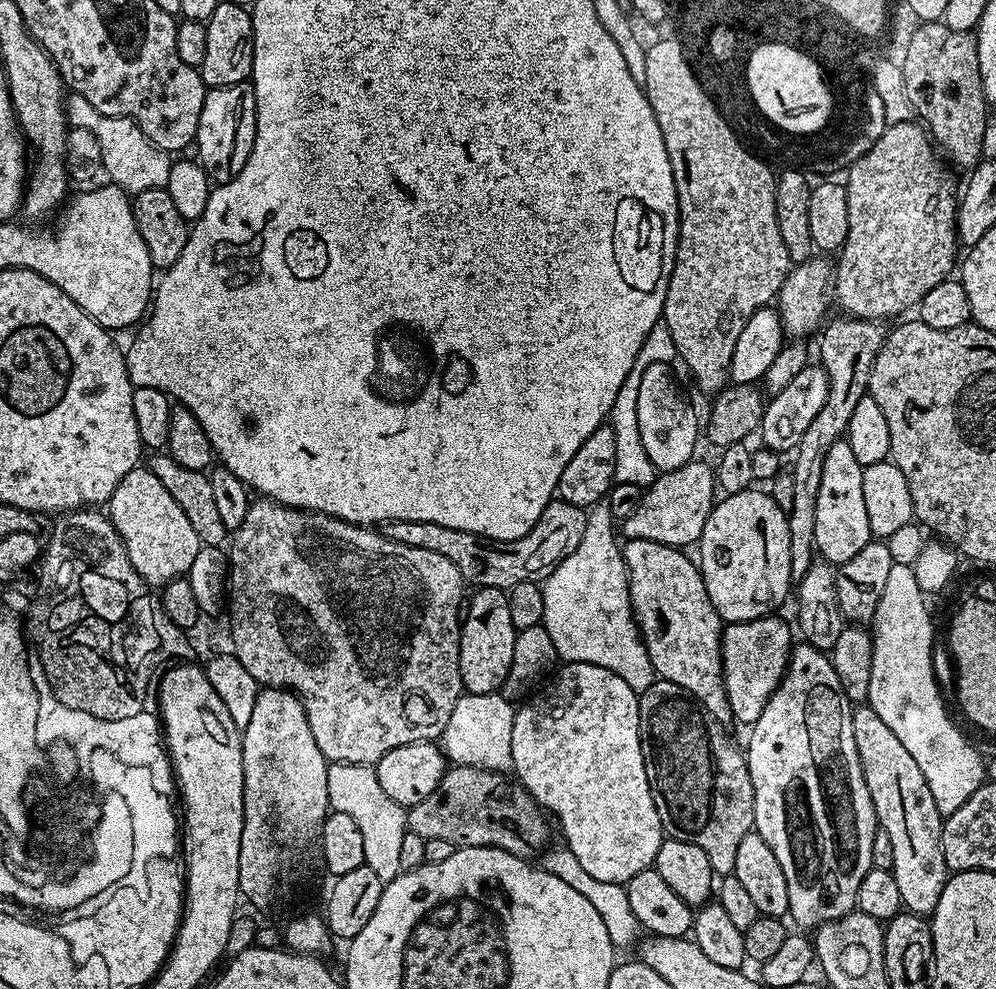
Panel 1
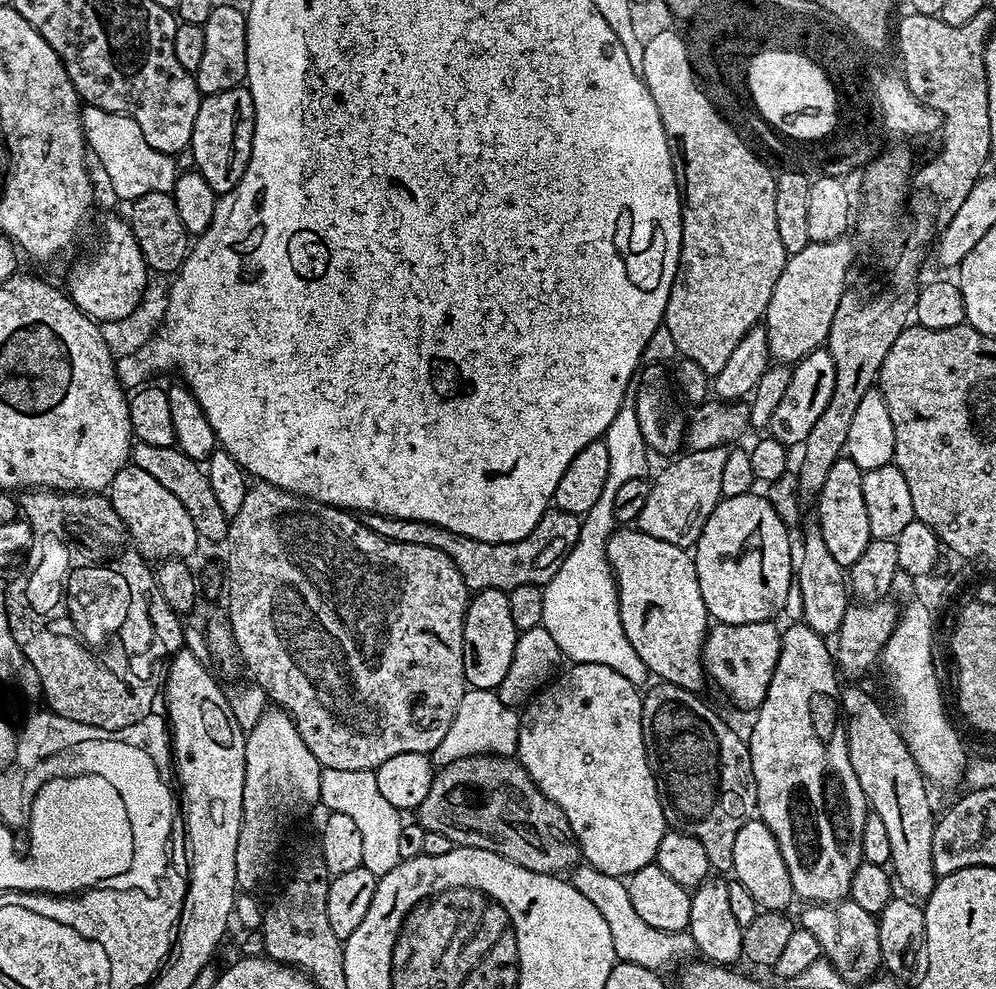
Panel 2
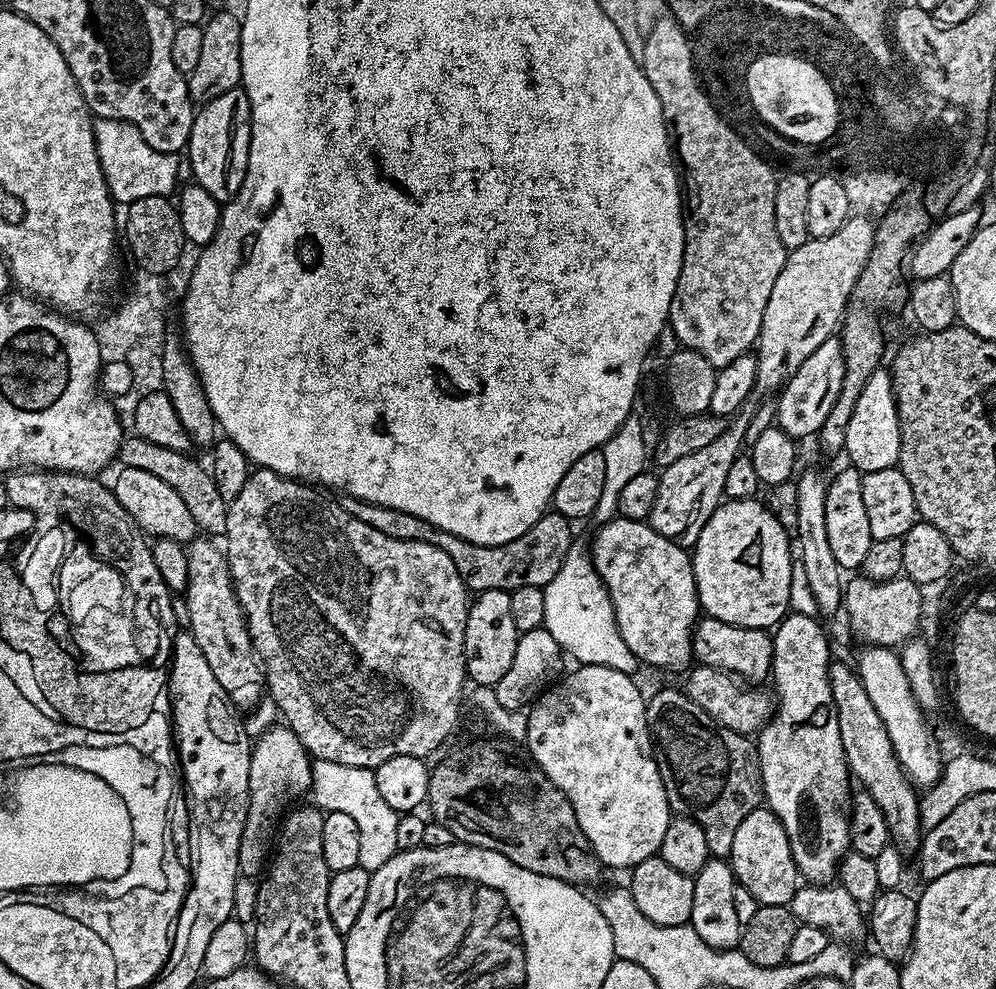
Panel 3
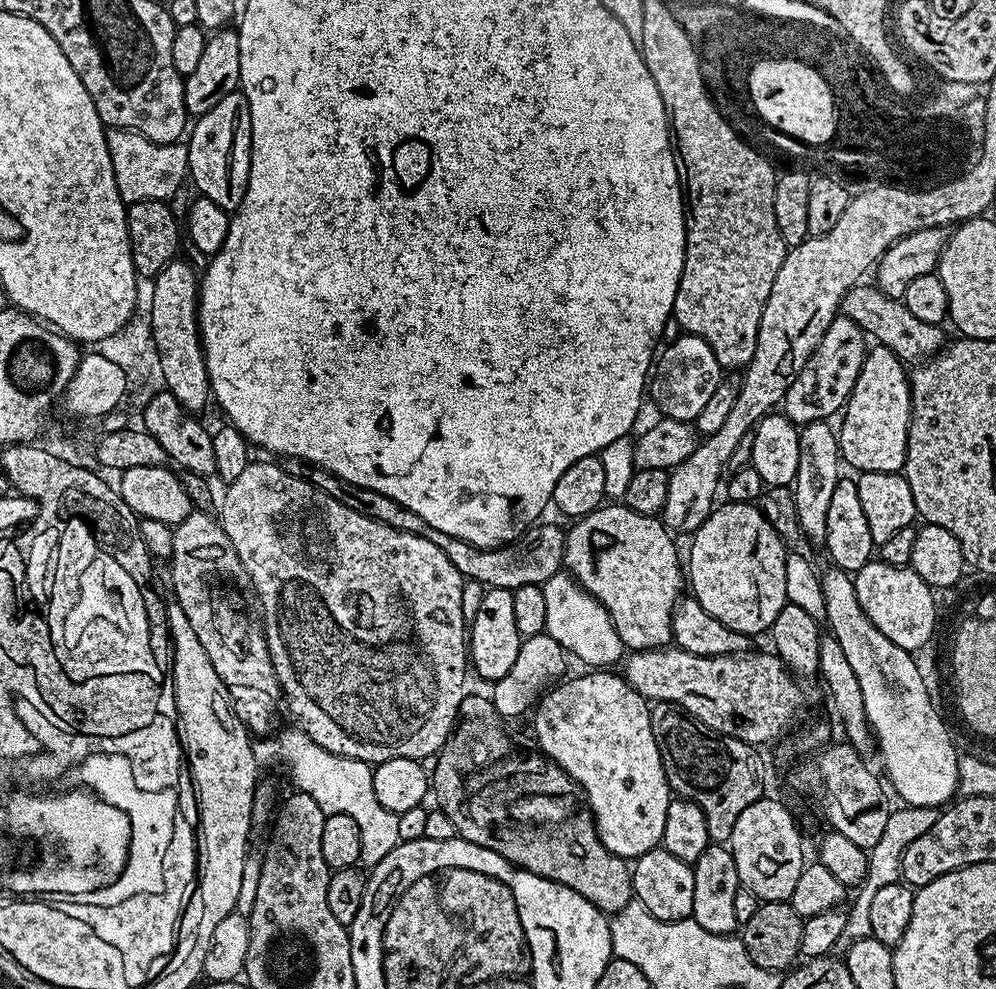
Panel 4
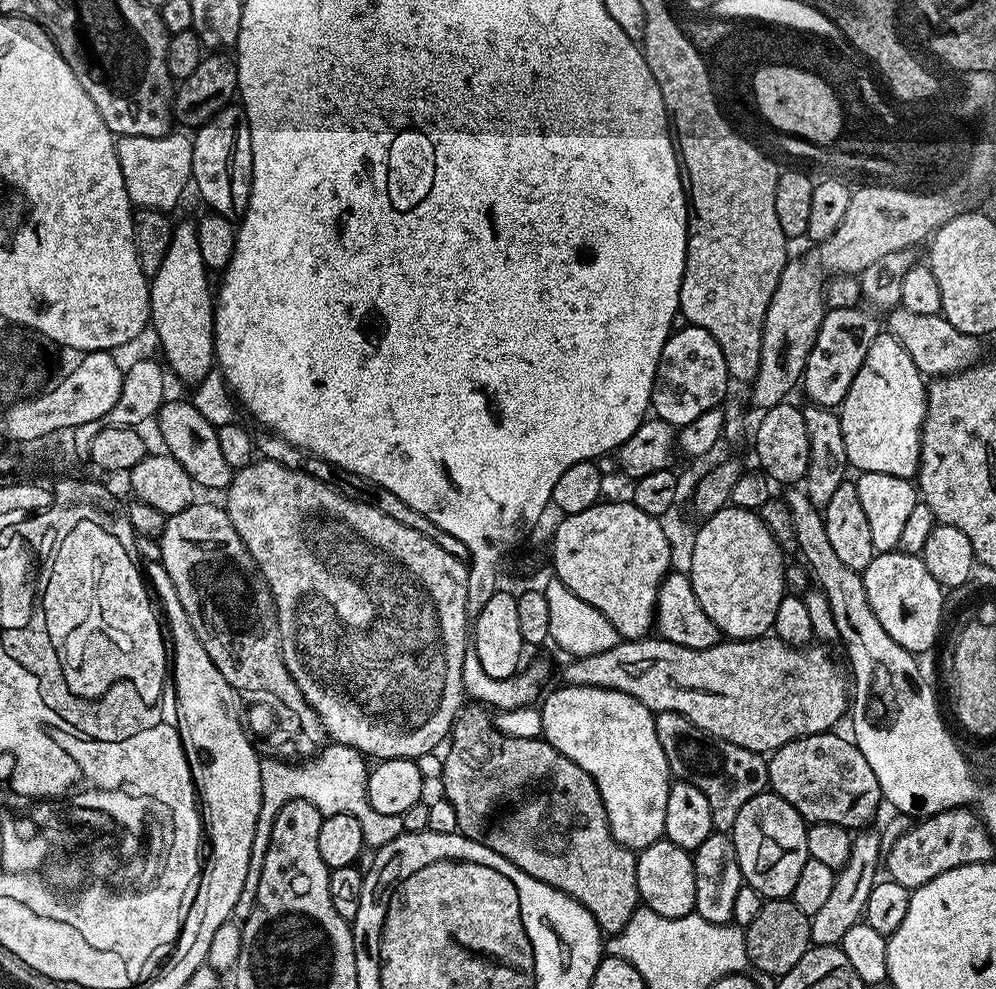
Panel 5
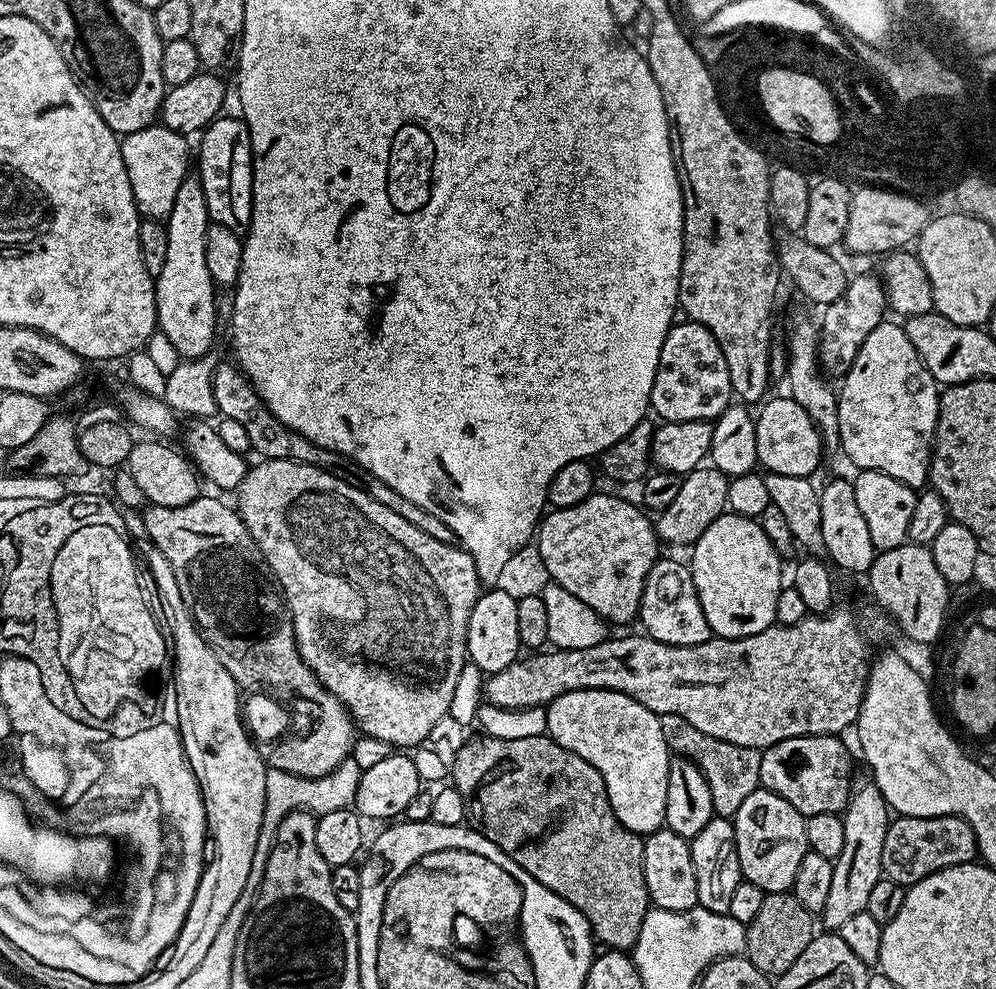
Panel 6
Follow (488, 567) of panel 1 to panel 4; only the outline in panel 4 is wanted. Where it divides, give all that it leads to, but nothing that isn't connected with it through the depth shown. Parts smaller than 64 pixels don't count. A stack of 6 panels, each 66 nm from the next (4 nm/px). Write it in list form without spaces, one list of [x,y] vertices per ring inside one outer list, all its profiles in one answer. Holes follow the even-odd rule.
[[[308,466],[303,469],[302,475],[305,480],[309,480],[314,487],[338,498],[342,506],[350,506],[350,510],[358,510],[358,514],[366,514],[394,530],[402,530],[414,534],[418,538],[426,538],[454,562],[454,566],[464,577],[465,581],[475,582],[480,586],[488,588],[510,588],[515,589],[527,584],[544,585],[552,575],[561,571],[564,559],[564,538],[565,529],[559,528],[556,524],[537,523],[528,529],[524,535],[510,544],[505,544],[503,548],[479,548],[473,544],[468,544],[464,540],[454,538],[443,530],[437,530],[426,522],[426,518],[418,518],[414,510],[406,510],[394,498],[386,498],[386,494],[378,494],[378,490],[370,490],[362,486],[354,486],[354,482],[346,482],[342,478],[332,475],[331,472],[319,466]]]

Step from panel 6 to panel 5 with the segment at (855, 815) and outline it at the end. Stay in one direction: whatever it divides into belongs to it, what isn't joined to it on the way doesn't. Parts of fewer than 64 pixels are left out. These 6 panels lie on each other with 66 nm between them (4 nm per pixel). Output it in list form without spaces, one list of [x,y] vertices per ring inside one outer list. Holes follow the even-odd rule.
[[[860,830],[852,837],[852,849],[846,866],[842,866],[835,873],[830,898],[826,898],[825,904],[810,917],[812,925],[810,934],[813,945],[835,944],[839,945],[846,934],[846,930],[855,924],[861,923],[864,915],[864,907],[873,886],[878,881],[876,866],[882,862],[882,847],[880,845],[880,832],[868,832],[872,830]]]

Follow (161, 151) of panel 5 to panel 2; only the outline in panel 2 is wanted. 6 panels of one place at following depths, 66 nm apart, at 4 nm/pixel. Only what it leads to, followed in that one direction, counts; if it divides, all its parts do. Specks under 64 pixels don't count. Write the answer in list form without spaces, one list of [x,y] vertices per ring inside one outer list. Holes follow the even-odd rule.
[[[81,107],[80,121],[84,127],[84,143],[87,151],[96,155],[112,192],[120,200],[131,202],[142,194],[171,192],[178,175],[178,167],[167,152],[154,150],[142,134],[142,126],[133,116],[124,112],[107,112],[101,108]]]

